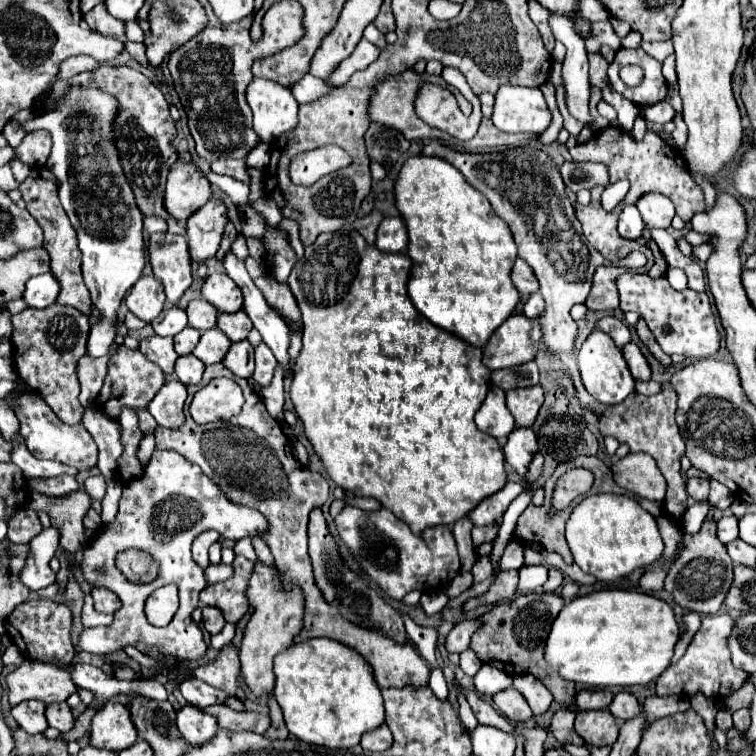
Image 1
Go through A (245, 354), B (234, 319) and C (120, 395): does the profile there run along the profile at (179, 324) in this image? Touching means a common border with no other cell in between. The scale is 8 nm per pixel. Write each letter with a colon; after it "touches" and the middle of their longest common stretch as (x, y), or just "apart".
A: apart
B: apart
C: apart

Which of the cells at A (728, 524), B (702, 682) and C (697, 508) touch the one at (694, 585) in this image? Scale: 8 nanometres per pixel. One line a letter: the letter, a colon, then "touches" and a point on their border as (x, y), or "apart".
A: touches (717, 536)
B: touches (712, 614)
C: touches (693, 530)

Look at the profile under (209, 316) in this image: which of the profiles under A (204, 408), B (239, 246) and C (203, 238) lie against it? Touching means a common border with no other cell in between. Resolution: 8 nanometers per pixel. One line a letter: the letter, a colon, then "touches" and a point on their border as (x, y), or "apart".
A: apart
B: apart
C: apart

